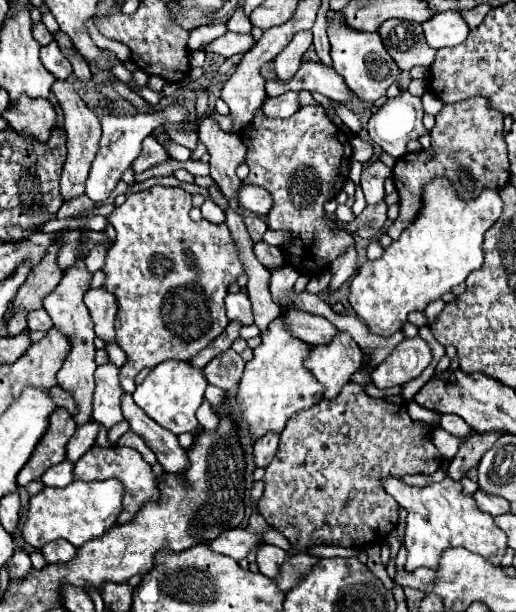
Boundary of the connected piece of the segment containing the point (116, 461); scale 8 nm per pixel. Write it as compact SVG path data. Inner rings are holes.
M94 446L92 450L88 450L74 466L74 480L82 480L82 482L94 482L94 480L108 480L108 478L116 478L124 484L124 496L122 496L122 512L118 516L118 524L128 524L134 520L136 512L146 504L146 502L156 502L160 500L160 488L158 488L158 480L152 474L150 464L144 462L144 458L138 454L138 450L132 448L122 448L122 446L110 446L110 448L102 448L102 446Z

